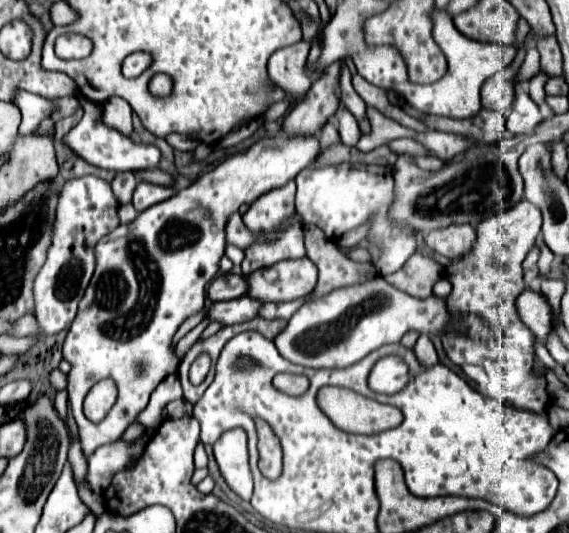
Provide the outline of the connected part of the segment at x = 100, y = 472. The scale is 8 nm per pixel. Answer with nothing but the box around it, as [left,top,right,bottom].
[87,440,145,494]

